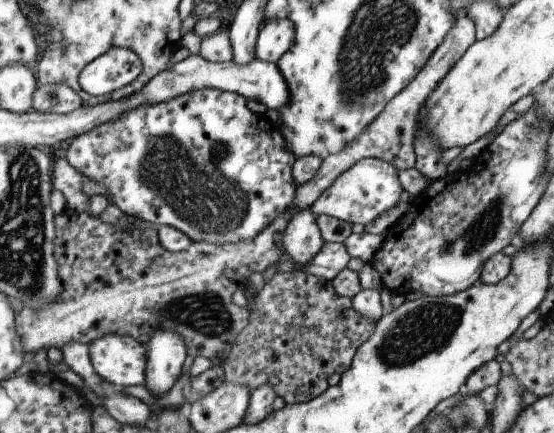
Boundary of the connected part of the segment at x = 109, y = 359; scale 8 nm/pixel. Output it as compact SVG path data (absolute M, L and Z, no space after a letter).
M104 335L89 343L94 371L119 389L146 385L146 347L132 336Z

